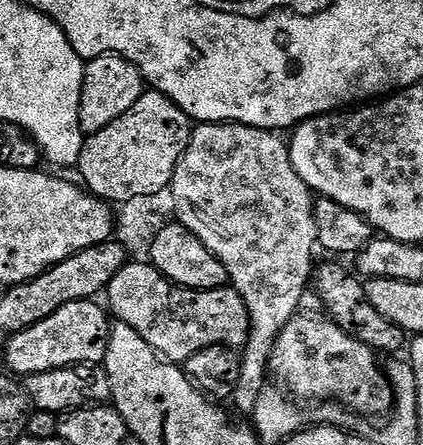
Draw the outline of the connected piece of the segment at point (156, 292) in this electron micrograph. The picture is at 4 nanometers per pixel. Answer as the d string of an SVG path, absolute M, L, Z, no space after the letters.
M129 263L110 279L106 290L107 308L121 325L134 327L154 352L166 361L182 363L190 355L212 345L240 349L248 342L249 311L231 287L222 289L184 289L167 281L151 263Z

